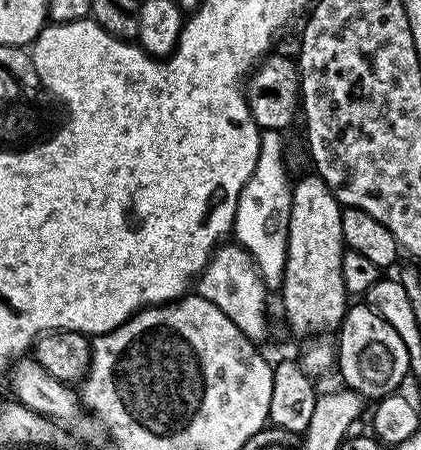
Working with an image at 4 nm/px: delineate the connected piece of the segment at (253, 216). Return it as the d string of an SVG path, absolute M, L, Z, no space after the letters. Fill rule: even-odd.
M268 129L262 133L260 155L256 155L256 167L240 191L240 199L234 216L232 237L248 250L262 276L267 290L274 291L282 284L286 270L288 251L288 227L292 207L292 177L286 174L286 141L281 132Z

